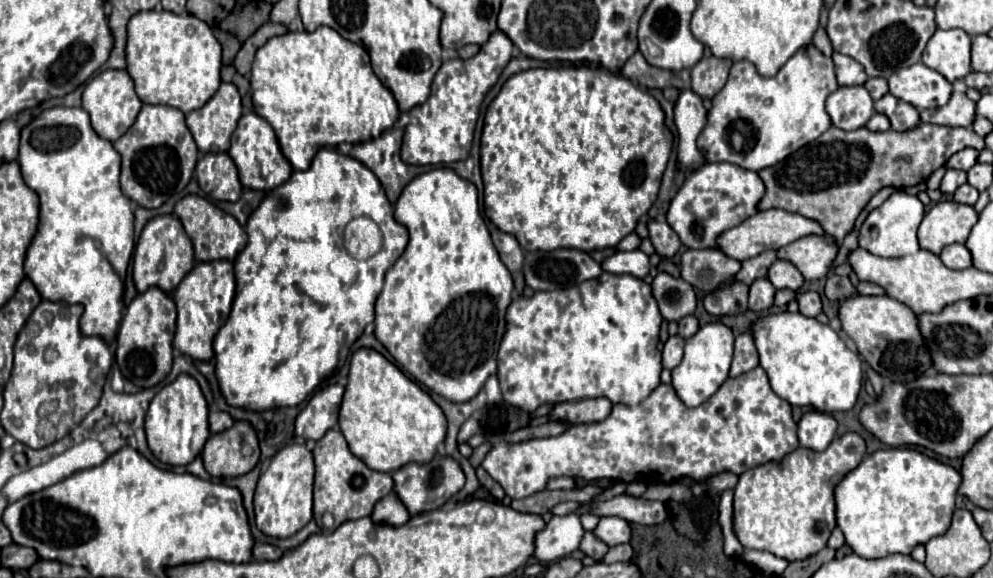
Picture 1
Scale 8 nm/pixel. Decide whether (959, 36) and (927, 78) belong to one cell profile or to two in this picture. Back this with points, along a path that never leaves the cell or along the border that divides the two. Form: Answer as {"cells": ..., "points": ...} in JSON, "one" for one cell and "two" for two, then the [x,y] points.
{"cells":"two","points":[[921,62],[926,64],[928,68],[932,68],[932,70],[942,74],[950,82],[953,82]]}

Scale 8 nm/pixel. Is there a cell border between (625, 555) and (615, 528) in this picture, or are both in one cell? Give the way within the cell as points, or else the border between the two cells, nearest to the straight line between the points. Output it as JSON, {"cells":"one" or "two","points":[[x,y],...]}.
{"cells":"two","points":[[609,547],[614,547],[618,544],[629,543]]}

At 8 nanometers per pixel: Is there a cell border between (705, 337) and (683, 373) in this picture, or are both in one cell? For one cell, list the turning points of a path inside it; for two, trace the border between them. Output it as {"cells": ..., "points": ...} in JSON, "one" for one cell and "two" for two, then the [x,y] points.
{"cells":"one","points":[[695,347],[683,370]]}

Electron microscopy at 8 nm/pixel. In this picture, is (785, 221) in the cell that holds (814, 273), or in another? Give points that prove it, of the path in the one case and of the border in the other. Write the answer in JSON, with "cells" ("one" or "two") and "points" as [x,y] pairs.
{"cells":"two","points":[[777,251],[782,246],[787,246],[800,238],[804,238],[804,236],[813,235],[824,236],[828,244],[839,247]]}

